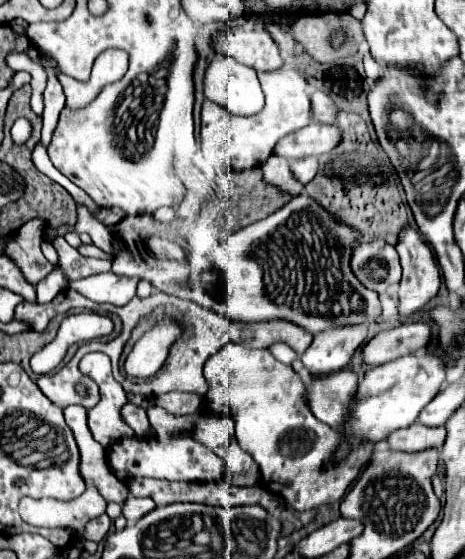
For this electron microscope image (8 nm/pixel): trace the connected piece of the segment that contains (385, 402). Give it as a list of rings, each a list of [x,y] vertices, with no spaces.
[[[426,352],[422,356],[404,356],[380,366],[370,368],[360,380],[358,394],[354,398],[354,406],[350,408],[350,418],[344,426],[348,436],[380,442],[390,432],[408,428],[414,424],[422,408],[440,392],[440,386],[446,380],[446,362],[434,352]]]

